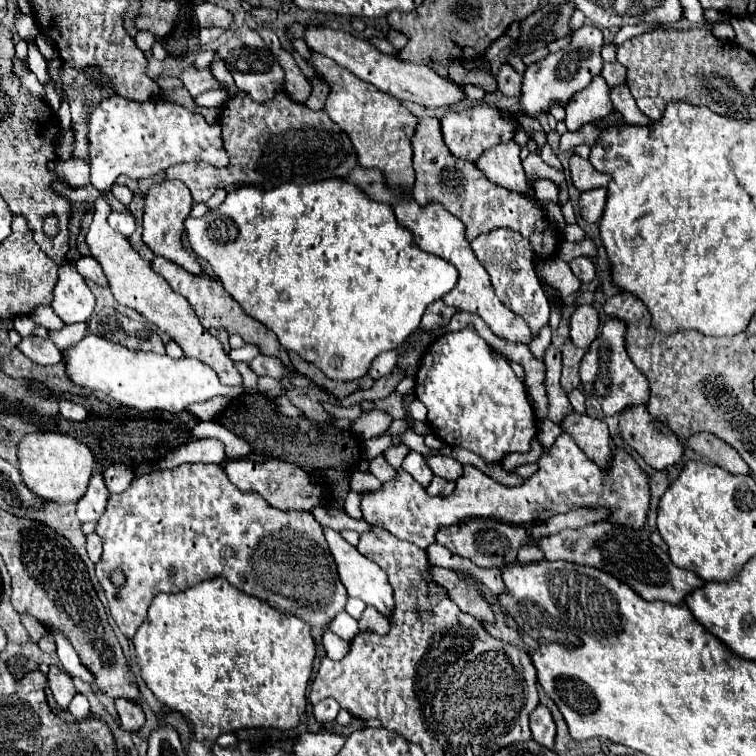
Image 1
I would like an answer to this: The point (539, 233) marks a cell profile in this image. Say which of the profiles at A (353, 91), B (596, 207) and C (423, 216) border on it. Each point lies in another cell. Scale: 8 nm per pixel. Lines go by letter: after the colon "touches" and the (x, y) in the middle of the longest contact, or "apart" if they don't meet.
A: touches (413, 155)
B: apart
C: touches (446, 209)

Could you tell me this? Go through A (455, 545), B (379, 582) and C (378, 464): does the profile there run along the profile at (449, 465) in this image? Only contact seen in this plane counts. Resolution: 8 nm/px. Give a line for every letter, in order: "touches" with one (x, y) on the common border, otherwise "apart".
A: apart
B: apart
C: apart

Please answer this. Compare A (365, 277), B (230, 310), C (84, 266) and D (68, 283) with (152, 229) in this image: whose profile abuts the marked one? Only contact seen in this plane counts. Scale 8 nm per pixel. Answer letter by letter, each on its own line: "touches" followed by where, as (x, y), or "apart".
A: touches (192, 251)
B: touches (179, 265)
C: apart
D: apart

